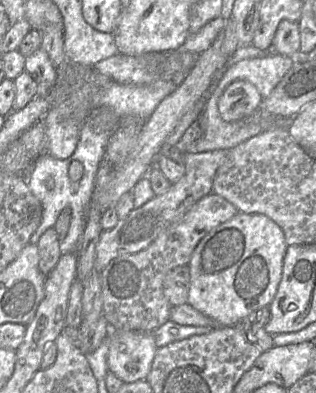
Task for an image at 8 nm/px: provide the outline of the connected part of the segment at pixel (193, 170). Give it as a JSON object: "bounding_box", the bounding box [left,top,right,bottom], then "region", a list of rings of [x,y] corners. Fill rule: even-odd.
{"bounding_box":[94,149,229,272],"region":[[[229,149],[184,154],[185,174],[162,195],[155,195],[139,208],[134,208],[114,228],[103,231],[96,246],[94,269],[101,272],[118,256],[134,254],[146,249],[169,226],[179,222],[202,197],[212,193],[215,174],[226,161]]]}

